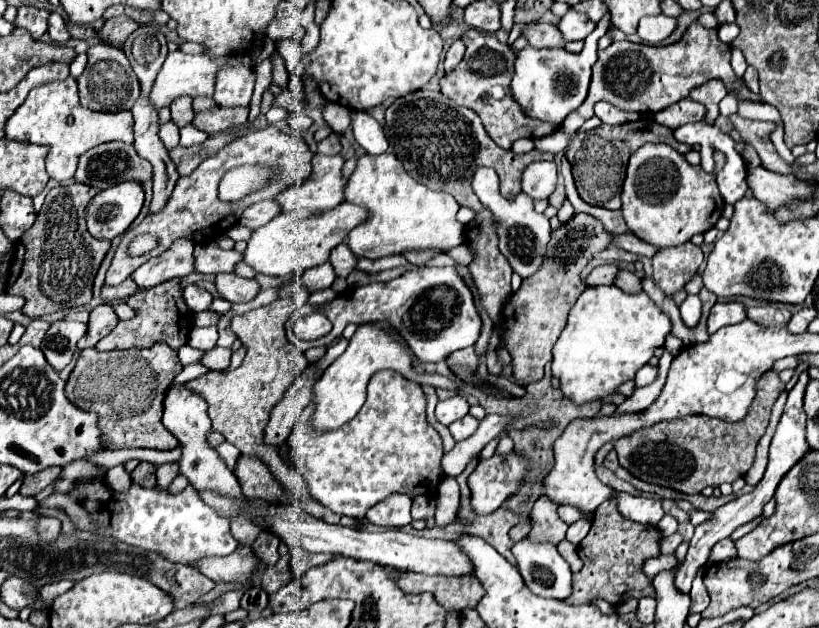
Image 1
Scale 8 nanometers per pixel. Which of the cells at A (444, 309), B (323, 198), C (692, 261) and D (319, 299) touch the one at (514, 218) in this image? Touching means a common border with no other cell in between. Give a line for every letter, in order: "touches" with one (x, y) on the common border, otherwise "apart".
A: apart
B: apart
C: apart
D: apart

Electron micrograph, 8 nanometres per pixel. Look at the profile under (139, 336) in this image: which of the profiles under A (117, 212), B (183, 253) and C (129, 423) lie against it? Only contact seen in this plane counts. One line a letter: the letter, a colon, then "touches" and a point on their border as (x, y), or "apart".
A: apart
B: touches (170, 279)
C: touches (137, 347)

